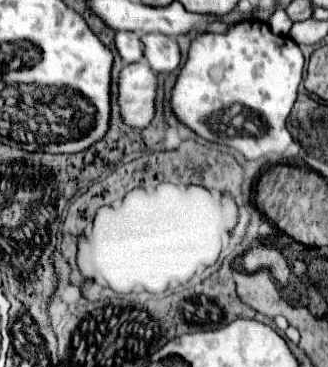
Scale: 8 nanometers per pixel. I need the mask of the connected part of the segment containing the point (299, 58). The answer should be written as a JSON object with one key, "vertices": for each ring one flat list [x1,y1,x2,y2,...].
{"vertices":[[247,19,233,23,225,35,203,33,193,39,189,59,181,69,171,95,173,113,181,123,191,127,207,141,237,149,245,159,259,159,269,153,283,153,293,137,287,129,289,111,297,99,297,89,303,79,303,53,287,35,273,35,267,23]]}

